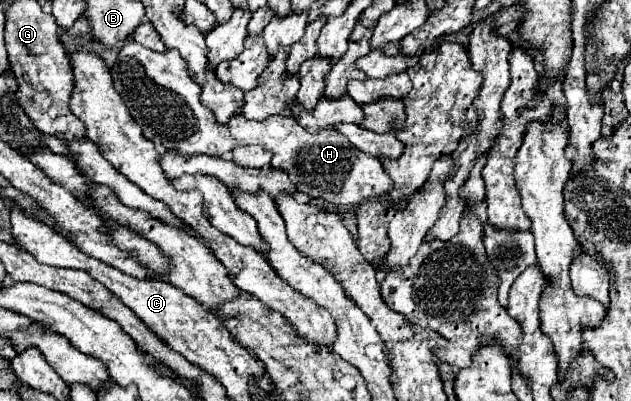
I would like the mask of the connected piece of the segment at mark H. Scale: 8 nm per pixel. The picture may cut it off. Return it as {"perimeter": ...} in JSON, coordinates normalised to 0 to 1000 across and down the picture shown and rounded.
{"perimeter":[[[201,105],[176,170],[176,190],[204,284],[223,314],[227,339],[246,359],[252,384],[277,374],[290,389],[331,384],[353,394],[366,369],[410,359],[433,379],[433,419],[455,424],[471,474],[493,494],[553,514],[604,494],[623,474],[623,454],[607,424],[607,409],[559,369],[531,319],[493,334],[477,319],[464,289],[445,284],[426,289],[417,304],[388,299],[376,284],[363,309],[344,309],[338,279],[315,254],[319,219],[303,200],[296,160],[281,125],[265,120],[261,130],[242,130],[217,105]]]}

